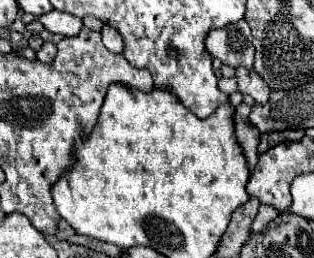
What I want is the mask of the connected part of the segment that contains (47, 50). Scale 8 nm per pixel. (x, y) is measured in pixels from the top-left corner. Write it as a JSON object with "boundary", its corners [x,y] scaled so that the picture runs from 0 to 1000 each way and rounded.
{"boundary":[[[140,163],[140,178],[121,194],[121,233],[140,248],[166,248],[178,217],[178,178],[166,163]]]}

